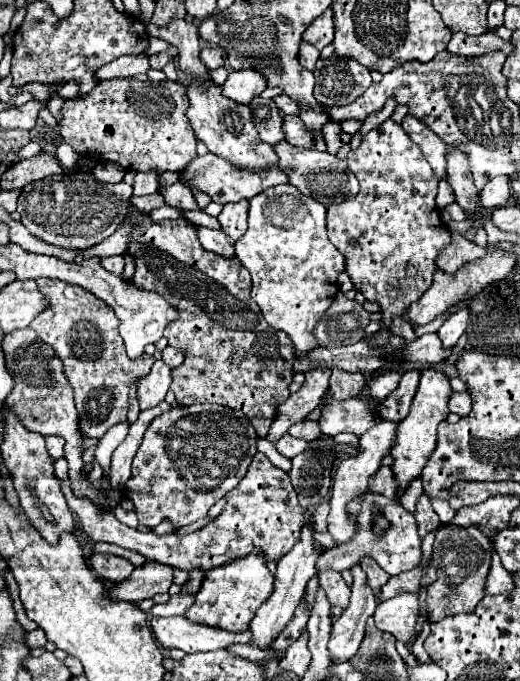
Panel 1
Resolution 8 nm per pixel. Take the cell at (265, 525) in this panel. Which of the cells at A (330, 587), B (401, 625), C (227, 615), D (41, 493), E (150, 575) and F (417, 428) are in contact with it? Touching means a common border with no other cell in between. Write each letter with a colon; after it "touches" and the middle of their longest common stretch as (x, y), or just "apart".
A: apart
B: apart
C: touches (238, 558)
D: touches (66, 501)
E: touches (161, 563)
F: apart

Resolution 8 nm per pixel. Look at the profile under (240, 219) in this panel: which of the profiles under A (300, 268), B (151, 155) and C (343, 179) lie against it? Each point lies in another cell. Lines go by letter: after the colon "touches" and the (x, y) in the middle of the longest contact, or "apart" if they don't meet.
A: touches (247, 222)
B: apart
C: apart

